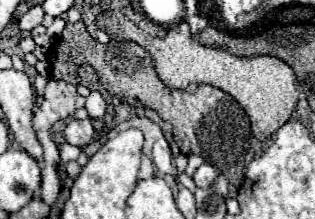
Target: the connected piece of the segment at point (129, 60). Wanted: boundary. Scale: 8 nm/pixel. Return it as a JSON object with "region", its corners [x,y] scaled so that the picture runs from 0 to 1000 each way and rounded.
{"region":[[[260,100],[210,110],[197,164],[159,210],[146,256],[159,283],[165,356],[197,356],[222,384],[248,384],[248,301],[279,292],[305,311],[317,374],[356,438],[394,438],[394,466],[413,484],[470,484],[521,557],[540,557],[578,703],[641,712],[660,749],[686,758],[743,849],[762,849],[775,831],[768,813],[778,813],[784,776],[781,763],[775,781],[775,703],[794,621],[794,548],[730,429],[660,384],[635,384],[622,411],[540,411],[495,347],[476,237],[463,237],[432,192],[317,201],[279,155]]]}

